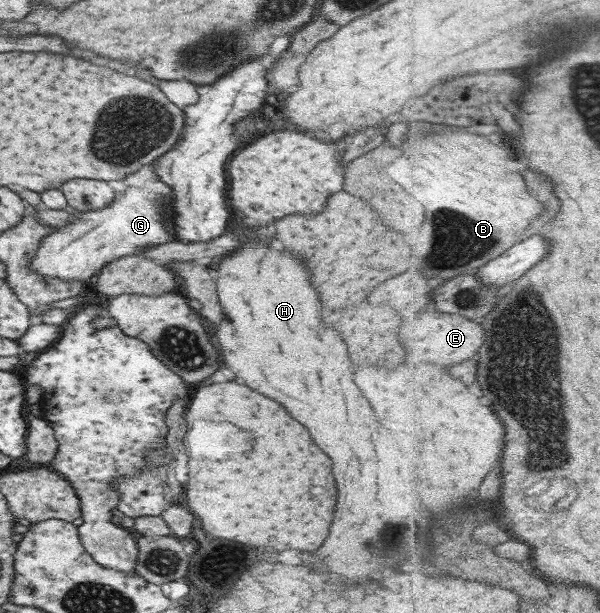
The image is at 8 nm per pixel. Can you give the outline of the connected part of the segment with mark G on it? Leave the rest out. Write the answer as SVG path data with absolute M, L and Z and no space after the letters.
M156 180L155 182L145 182L142 188L129 187L122 194L116 194L113 201L102 209L95 209L94 211L72 210L75 217L74 221L62 226L53 226L51 233L41 237L41 244L31 257L29 268L41 276L88 283L93 280L100 268L103 268L113 259L134 256L136 253L140 253L142 248L175 241L172 228L170 228L170 221L169 229L166 229L166 221L164 221L164 206L166 206L166 201L170 196L169 186Z

